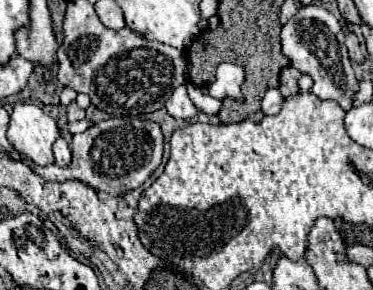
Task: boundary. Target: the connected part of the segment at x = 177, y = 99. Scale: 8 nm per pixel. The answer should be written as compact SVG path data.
M185 85L175 89L175 93L167 99L165 107L167 107L169 115L175 117L175 119L191 119L191 117L195 117L199 113L199 109L189 99L189 93L187 93Z

